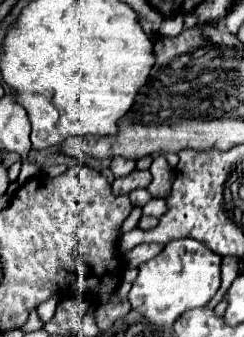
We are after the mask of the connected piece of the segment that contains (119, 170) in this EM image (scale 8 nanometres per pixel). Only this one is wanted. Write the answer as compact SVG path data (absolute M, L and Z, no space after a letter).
M112 158L110 162L110 170L114 172L114 176L126 176L136 168L136 160L126 160L126 158Z

